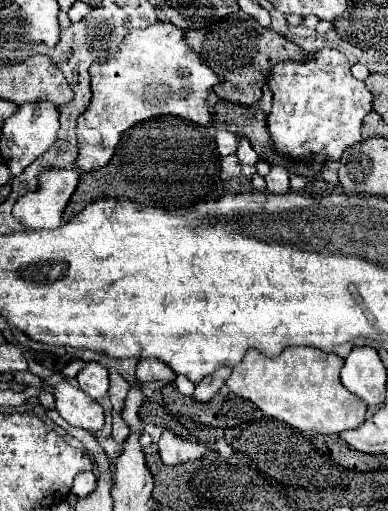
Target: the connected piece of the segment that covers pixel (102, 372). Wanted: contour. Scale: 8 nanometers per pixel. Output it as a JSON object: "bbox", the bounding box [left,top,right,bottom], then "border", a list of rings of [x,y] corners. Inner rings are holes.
{"bbox":[75,362,109,400],"border":[[[85,362],[85,366],[79,370],[79,374],[75,378],[79,382],[79,388],[83,392],[87,392],[89,396],[93,396],[95,400],[105,396],[107,390],[109,390],[107,368],[103,368],[97,362]]]}

